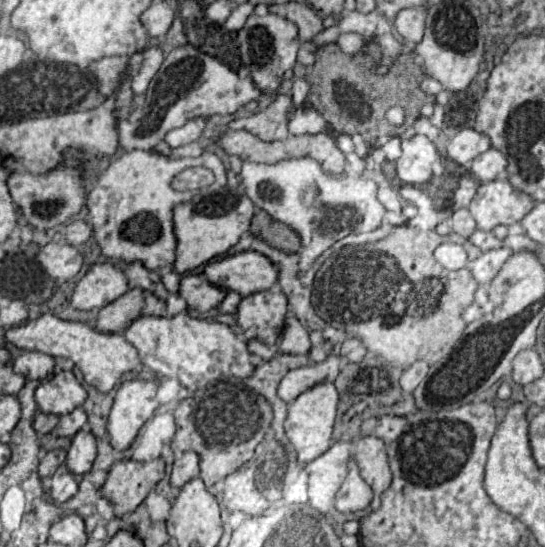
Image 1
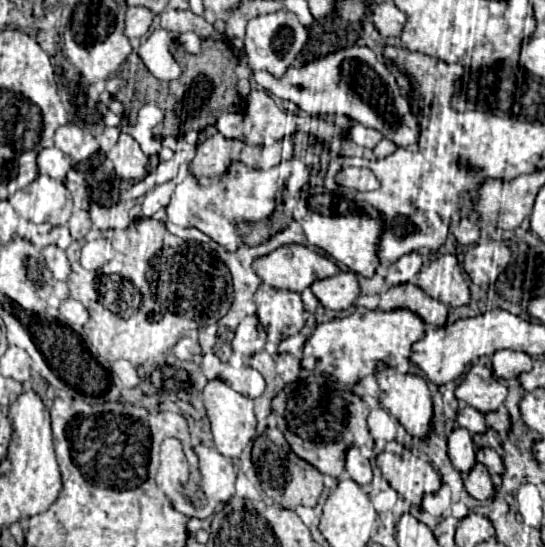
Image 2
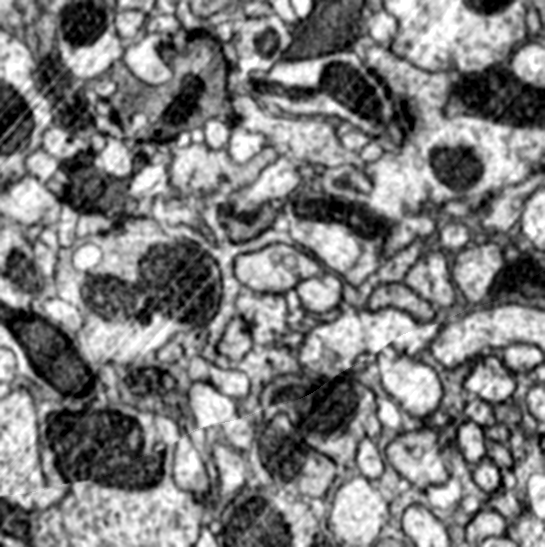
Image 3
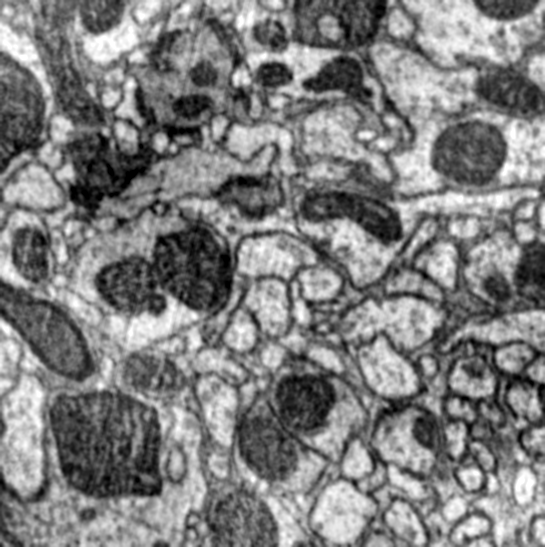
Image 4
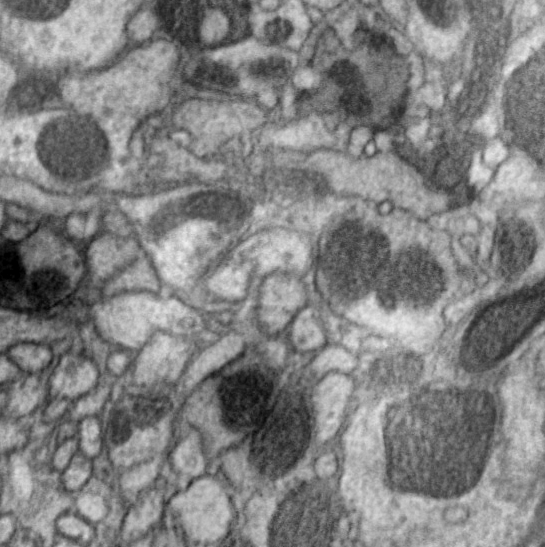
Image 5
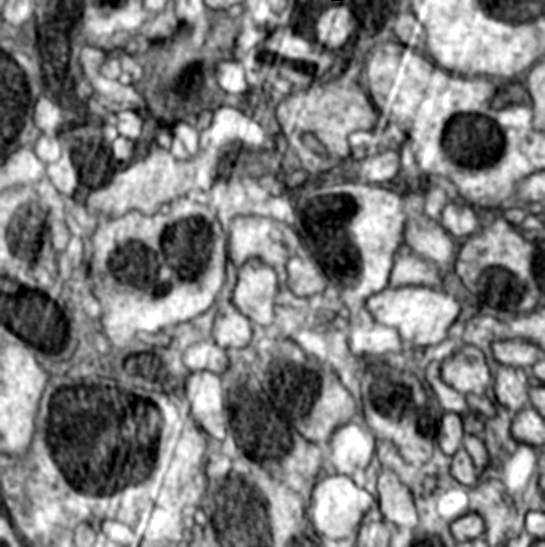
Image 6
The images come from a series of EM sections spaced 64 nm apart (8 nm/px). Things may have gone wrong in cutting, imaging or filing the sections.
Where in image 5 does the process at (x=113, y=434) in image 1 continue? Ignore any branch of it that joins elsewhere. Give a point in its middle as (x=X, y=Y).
(x=160, y=364)

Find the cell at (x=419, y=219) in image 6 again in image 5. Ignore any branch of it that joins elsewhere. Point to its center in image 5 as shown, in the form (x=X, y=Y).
(x=106, y=256)

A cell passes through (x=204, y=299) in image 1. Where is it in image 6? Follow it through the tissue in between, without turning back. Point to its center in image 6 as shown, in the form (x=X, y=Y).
(x=304, y=280)

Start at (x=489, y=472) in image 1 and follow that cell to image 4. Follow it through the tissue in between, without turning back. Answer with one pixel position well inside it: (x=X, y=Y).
(x=19, y=453)

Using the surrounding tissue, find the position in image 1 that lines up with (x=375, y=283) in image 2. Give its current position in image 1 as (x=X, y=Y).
(x=169, y=283)

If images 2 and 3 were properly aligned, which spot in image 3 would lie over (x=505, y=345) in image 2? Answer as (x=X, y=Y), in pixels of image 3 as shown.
(x=517, y=340)

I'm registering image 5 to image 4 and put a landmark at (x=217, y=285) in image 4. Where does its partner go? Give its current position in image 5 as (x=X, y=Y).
(x=327, y=285)

